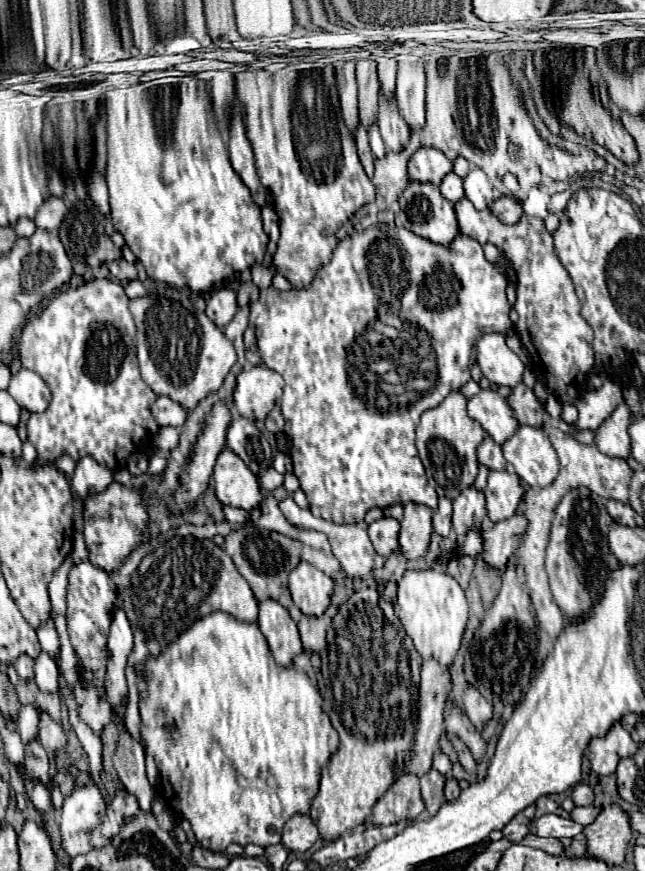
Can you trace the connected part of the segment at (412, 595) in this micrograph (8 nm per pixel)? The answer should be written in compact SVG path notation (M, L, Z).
M406 570L398 582L398 616L422 658L432 656L440 664L450 666L458 654L460 640L468 620L468 604L460 584L444 572Z

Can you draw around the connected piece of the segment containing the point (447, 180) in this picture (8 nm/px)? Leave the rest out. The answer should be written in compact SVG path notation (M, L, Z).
M454 172L446 174L444 180L442 180L442 184L440 184L440 192L442 192L442 196L444 196L446 200L458 202L458 200L464 196L464 190L462 190L462 178L456 176Z

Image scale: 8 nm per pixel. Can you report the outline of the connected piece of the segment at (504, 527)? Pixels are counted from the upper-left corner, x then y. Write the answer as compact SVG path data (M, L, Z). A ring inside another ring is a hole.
M518 512L512 518L494 524L488 532L482 532L480 558L486 562L488 568L500 570L516 552L520 536L524 536L524 516L520 516Z

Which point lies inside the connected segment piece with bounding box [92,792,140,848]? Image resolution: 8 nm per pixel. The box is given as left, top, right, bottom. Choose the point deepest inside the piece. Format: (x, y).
(124, 807)

